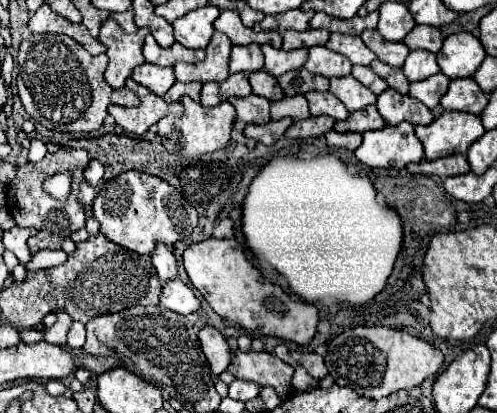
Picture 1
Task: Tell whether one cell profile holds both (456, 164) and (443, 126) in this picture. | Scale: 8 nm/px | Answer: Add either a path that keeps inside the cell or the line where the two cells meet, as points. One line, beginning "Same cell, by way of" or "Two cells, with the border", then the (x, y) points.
Two cells, with the border (424, 159), (430, 161), (438, 160), (439, 158), (450, 156), (453, 154), (462, 154), (463, 156), (466, 156)

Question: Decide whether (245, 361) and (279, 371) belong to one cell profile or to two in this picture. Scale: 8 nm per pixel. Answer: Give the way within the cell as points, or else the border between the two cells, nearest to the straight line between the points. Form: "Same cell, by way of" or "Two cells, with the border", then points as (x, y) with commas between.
Same cell, by way of (262, 366)

